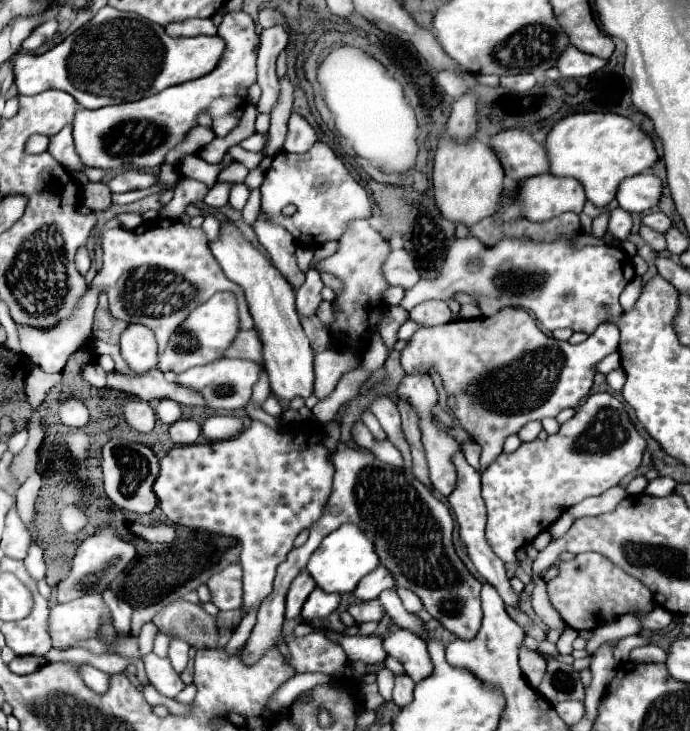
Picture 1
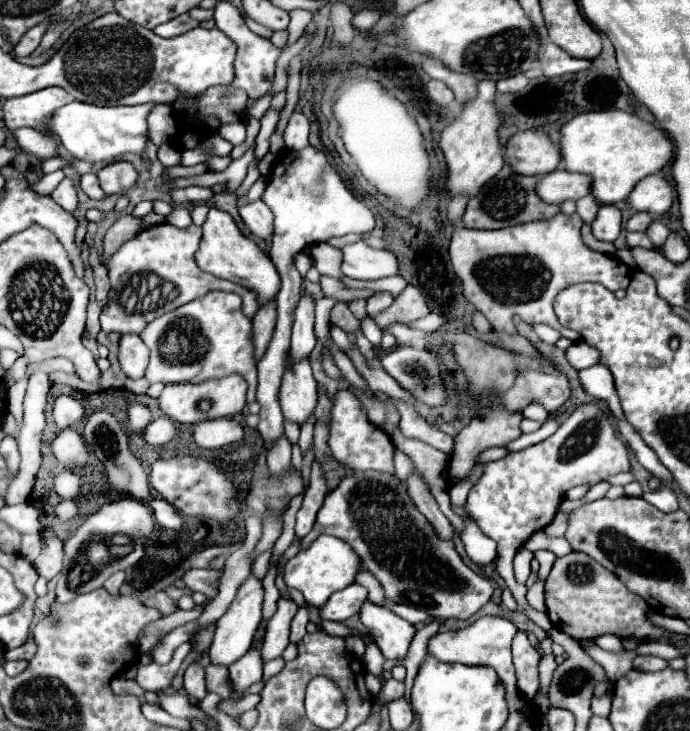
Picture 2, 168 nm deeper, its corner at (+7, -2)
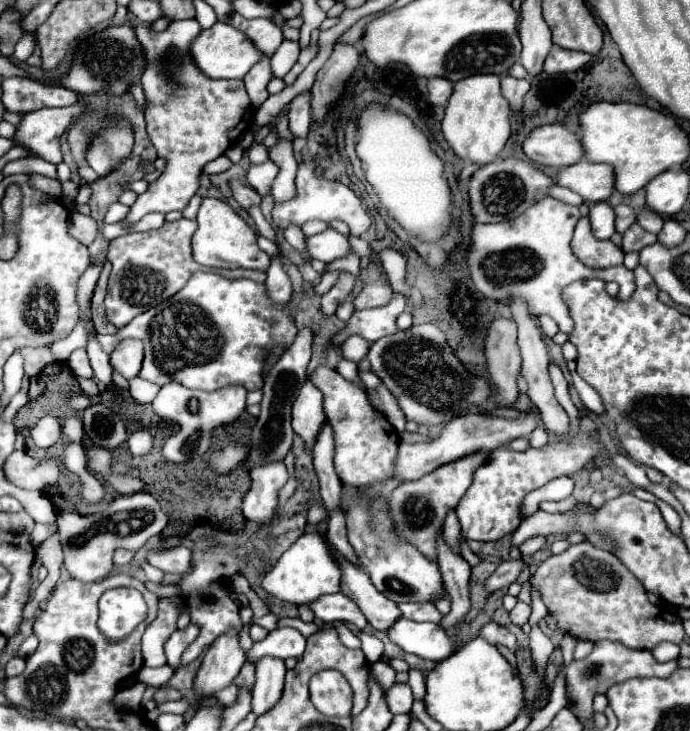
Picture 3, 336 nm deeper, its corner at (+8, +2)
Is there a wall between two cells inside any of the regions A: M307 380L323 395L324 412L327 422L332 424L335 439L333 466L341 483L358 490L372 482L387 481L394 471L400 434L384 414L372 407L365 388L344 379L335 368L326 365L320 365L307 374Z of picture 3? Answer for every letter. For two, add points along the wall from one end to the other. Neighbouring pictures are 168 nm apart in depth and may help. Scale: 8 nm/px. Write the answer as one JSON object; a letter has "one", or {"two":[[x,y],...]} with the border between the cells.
{"A":"one"}

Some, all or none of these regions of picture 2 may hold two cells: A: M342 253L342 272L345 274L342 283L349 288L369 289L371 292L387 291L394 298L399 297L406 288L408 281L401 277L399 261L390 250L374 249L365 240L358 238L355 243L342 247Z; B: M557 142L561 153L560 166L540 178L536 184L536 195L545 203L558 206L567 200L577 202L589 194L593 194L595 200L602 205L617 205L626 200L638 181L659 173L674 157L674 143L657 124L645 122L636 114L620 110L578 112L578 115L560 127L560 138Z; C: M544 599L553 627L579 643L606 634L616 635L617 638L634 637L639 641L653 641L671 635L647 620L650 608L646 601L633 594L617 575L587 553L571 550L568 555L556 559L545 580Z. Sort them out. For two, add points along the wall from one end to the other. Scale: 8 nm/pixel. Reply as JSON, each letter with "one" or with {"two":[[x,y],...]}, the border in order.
{"A":{"two":[[399,274],[376,280],[362,280],[345,276]]},"B":{"two":[[559,167],[585,174],[589,178],[591,193]]},"C":"one"}

